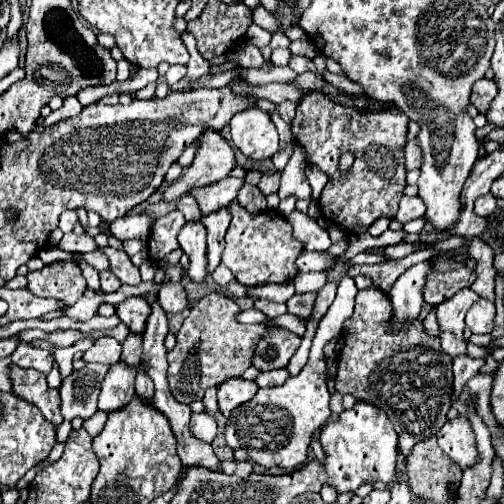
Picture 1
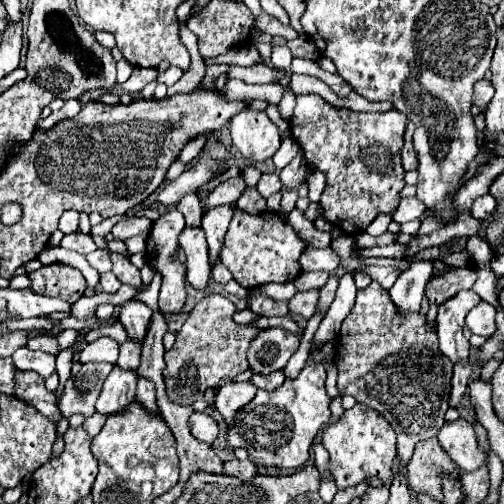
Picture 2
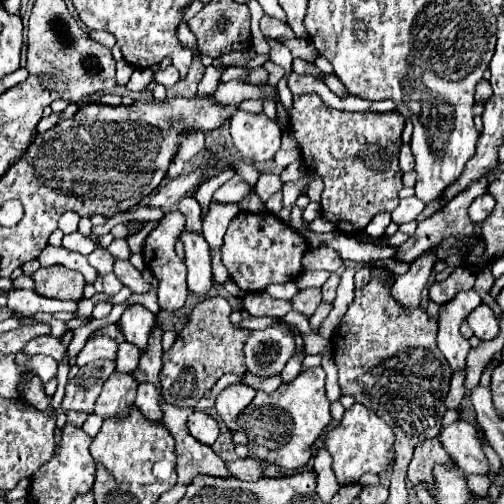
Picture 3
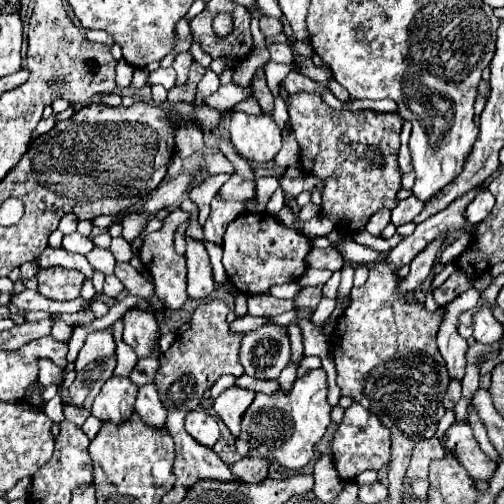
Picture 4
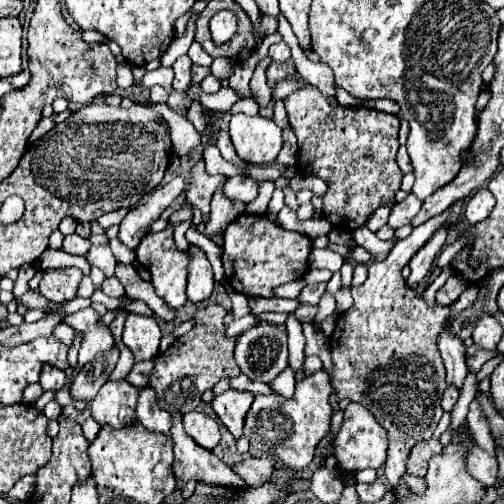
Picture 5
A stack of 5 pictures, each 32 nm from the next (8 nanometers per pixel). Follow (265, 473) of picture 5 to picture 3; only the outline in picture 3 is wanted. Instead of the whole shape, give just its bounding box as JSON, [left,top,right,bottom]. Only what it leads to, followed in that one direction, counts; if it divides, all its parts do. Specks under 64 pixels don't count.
[226,458,262,480]

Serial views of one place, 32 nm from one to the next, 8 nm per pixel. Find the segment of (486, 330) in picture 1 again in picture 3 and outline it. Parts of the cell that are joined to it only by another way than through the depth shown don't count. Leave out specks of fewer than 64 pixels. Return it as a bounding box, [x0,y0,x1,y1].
[468,304,498,340]

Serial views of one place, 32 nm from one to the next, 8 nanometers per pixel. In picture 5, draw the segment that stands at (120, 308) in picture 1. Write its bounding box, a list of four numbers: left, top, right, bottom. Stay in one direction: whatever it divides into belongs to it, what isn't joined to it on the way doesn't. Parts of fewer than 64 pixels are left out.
[122,312,162,362]

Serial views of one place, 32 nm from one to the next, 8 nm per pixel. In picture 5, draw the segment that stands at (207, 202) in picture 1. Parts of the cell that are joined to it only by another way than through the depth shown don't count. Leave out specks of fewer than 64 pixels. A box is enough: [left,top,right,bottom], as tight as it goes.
[224,176,258,204]

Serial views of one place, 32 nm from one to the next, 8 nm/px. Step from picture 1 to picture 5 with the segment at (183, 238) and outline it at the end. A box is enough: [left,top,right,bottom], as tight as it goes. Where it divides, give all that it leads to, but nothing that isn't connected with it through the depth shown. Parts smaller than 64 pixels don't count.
[188,244,214,302]

